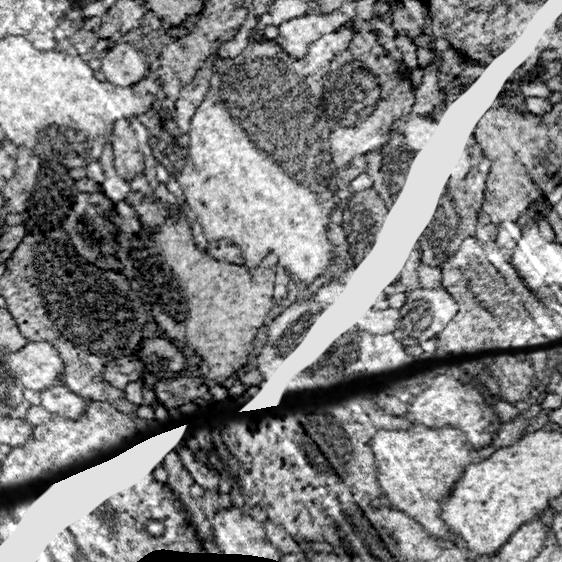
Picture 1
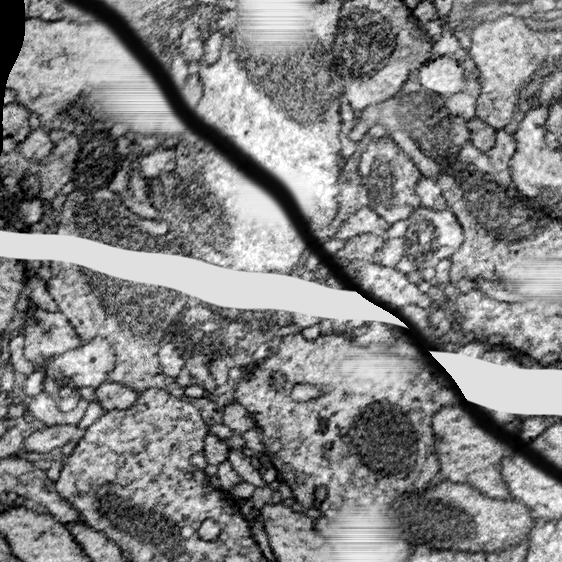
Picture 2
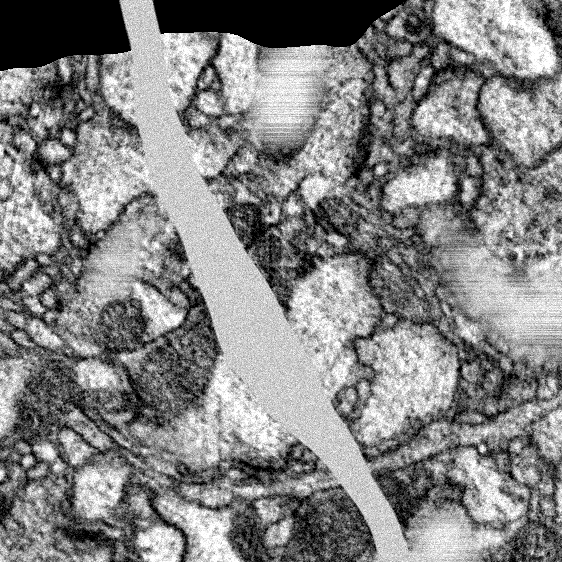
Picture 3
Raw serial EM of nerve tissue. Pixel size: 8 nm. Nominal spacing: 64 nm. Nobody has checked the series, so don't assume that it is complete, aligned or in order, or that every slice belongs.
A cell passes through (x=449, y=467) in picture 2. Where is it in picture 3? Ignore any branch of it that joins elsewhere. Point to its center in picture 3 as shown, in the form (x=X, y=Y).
(x=528, y=120)

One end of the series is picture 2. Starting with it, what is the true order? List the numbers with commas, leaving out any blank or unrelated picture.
2, 1, 3

